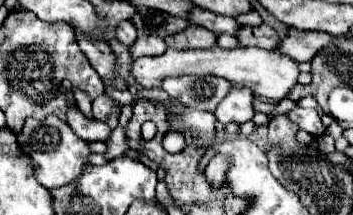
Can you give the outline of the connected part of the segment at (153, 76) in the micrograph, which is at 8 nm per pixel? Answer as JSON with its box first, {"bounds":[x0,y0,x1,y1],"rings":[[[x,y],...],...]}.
{"bounds":[132,45,300,101],"rings":[[[214,45],[212,49],[186,49],[186,51],[166,49],[164,55],[142,57],[132,63],[132,75],[146,89],[160,87],[164,77],[214,75],[214,77],[224,77],[230,83],[248,87],[258,97],[266,97],[266,99],[274,99],[274,101],[280,101],[288,95],[288,91],[296,85],[298,73],[300,73],[298,65],[290,57],[286,57],[278,51],[266,51],[266,49],[258,49],[258,47],[240,47],[240,45],[236,49],[222,49],[218,45]]]}

